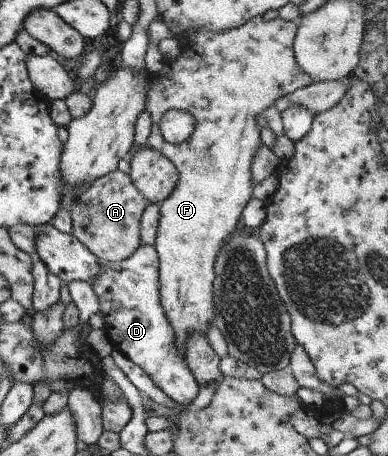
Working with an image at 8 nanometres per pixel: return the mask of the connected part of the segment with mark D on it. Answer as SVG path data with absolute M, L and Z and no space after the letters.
M141 245L122 261L98 261L98 275L90 283L90 287L98 301L98 311L104 315L102 330L111 341L112 348L137 364L152 383L176 405L190 406L192 399L196 397L198 385L174 345L172 327L162 311L157 265L154 248Z

